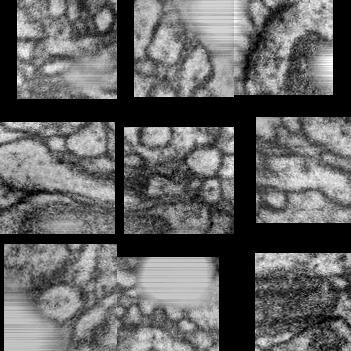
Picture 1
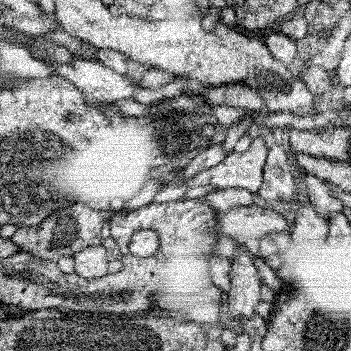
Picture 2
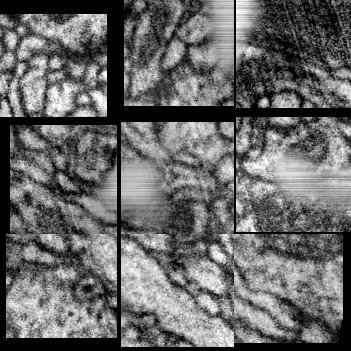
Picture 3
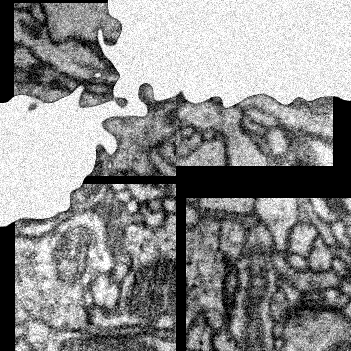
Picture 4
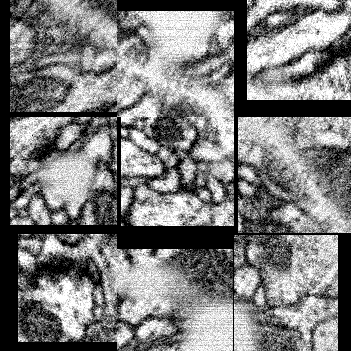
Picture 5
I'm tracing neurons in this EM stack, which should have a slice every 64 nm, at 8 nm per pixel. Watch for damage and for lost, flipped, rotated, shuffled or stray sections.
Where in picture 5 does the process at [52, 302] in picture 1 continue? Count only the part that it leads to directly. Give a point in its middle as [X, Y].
[90, 60]

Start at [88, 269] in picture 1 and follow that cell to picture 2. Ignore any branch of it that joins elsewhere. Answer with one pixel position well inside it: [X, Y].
[298, 28]

